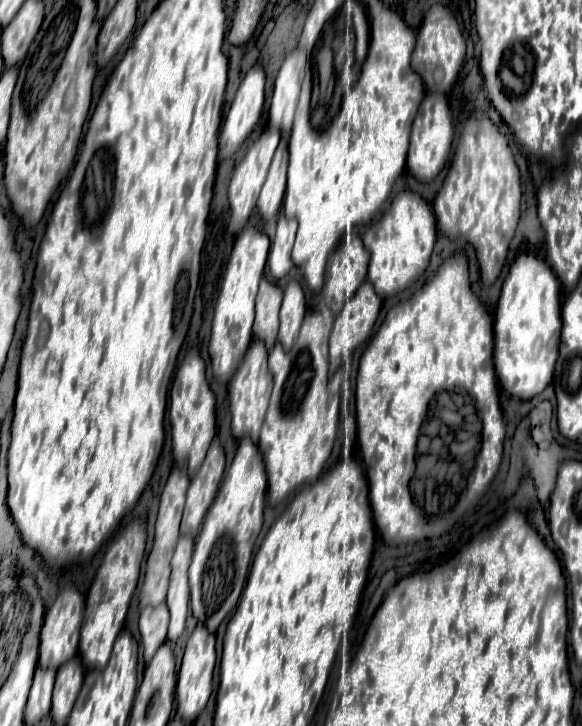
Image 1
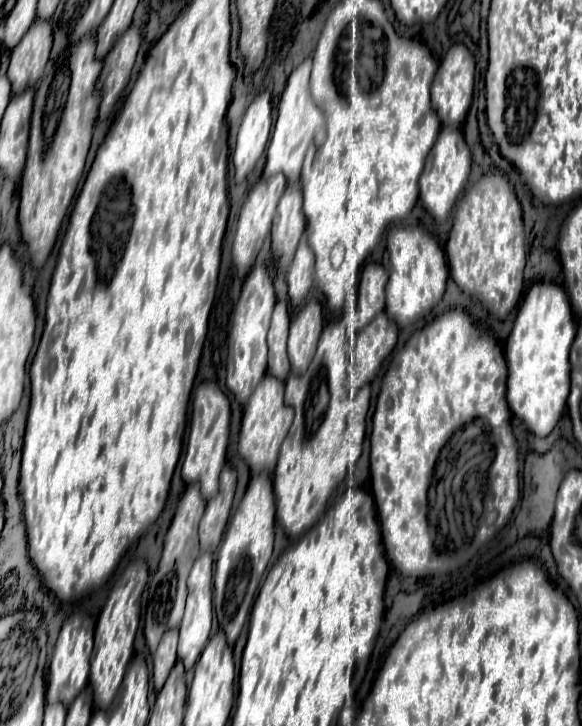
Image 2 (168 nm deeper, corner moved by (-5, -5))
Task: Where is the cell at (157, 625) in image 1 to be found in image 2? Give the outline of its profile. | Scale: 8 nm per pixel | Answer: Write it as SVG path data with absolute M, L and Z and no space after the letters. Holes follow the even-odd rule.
M166 631L162 637L158 651L154 653L154 689L156 693L162 689L164 681L168 679L168 673L172 671L172 665L176 663L176 647L178 647L178 631Z

